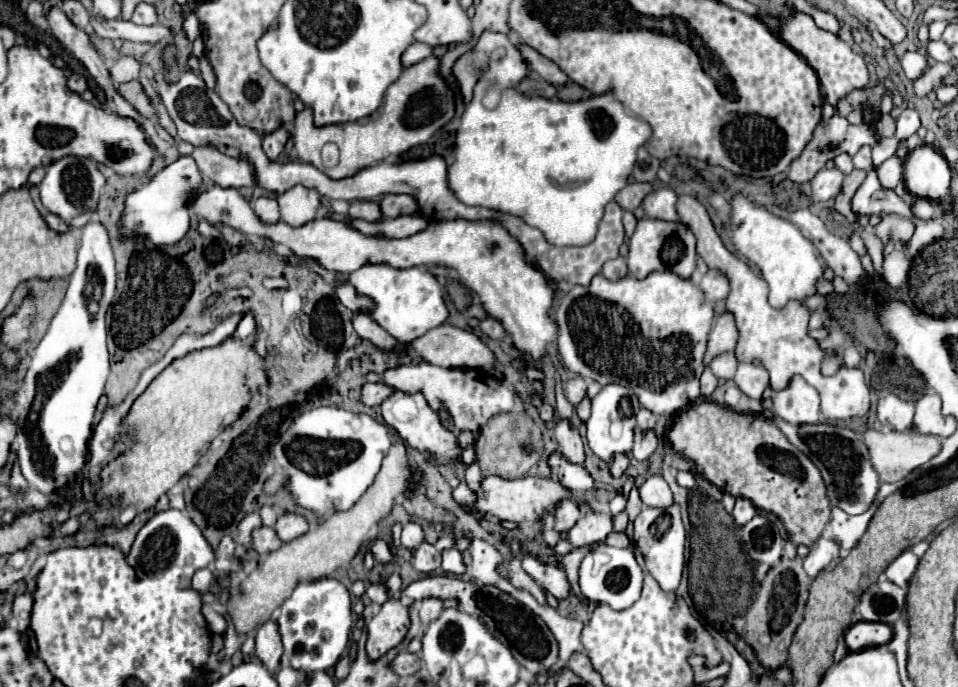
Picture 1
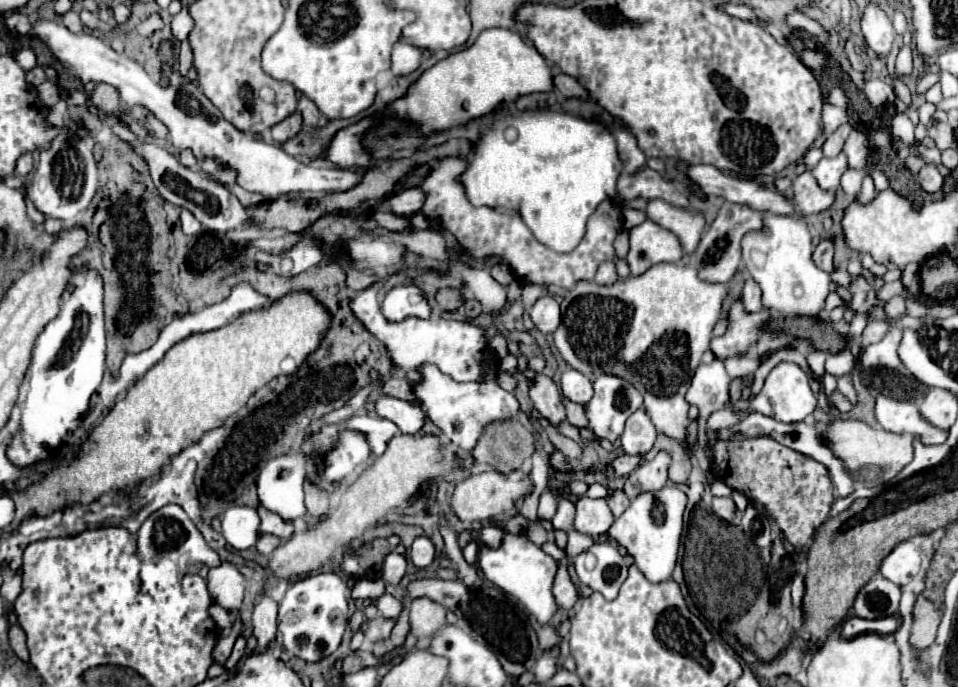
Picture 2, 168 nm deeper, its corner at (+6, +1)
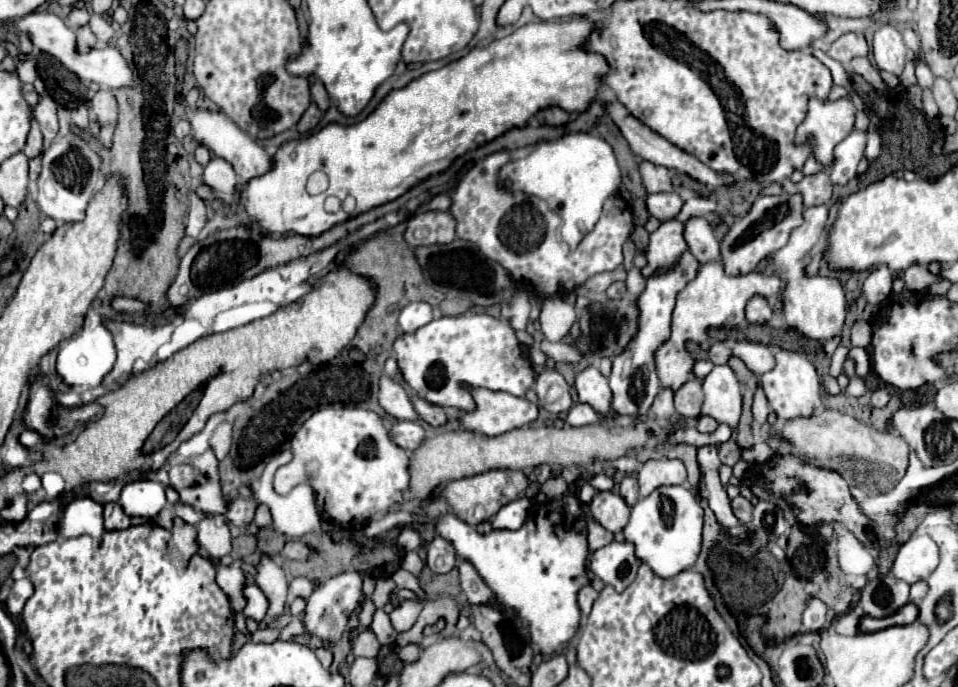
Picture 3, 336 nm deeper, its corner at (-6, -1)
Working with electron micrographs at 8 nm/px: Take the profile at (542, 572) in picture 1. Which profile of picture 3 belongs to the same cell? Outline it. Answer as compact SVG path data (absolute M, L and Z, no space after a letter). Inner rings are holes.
M588 584L588 586L584 586L580 592L578 592L578 606L580 606L580 610L582 610L582 614L584 616L588 616L590 614L590 610L592 610L592 604L594 604L594 600L598 598L598 592L594 592L594 588Z

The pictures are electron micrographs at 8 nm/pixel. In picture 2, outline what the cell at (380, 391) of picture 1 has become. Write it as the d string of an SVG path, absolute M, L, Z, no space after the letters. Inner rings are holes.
M394 374L392 378L388 378L384 382L384 388L382 388L384 394L388 396L394 396L394 398L400 398L400 400L406 400L406 402L412 402L412 404L420 404L418 398L414 398L414 392L412 392L412 386L410 382L402 376L402 374Z

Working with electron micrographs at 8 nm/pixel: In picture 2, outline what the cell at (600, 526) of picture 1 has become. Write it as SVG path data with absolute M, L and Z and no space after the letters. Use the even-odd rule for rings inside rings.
M578 498L576 500L576 518L574 528L588 536L602 536L612 526L614 516L604 498Z

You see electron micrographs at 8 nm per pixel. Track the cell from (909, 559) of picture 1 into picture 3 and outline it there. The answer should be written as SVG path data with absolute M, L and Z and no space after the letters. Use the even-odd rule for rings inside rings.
M914 534L898 550L898 556L892 566L892 574L898 580L916 584L926 580L938 566L938 546L926 534Z

